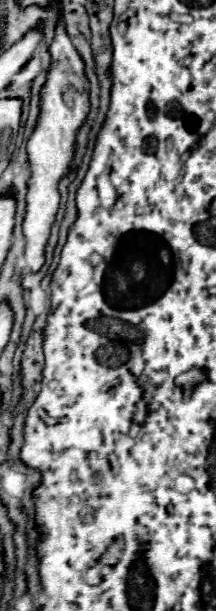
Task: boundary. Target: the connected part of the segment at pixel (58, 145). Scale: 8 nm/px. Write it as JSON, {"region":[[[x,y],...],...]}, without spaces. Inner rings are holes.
{"region":[[[64,17],[58,19],[54,41],[48,47],[50,51],[50,69],[46,75],[46,83],[40,91],[40,117],[32,131],[32,135],[26,141],[28,151],[28,193],[26,193],[26,215],[22,221],[24,235],[26,235],[26,269],[38,271],[44,265],[44,245],[48,241],[50,227],[56,219],[60,193],[58,193],[58,181],[68,173],[72,155],[74,155],[74,139],[78,127],[84,123],[90,103],[88,103],[88,81],[84,77],[84,63],[74,49],[68,33]]]}

